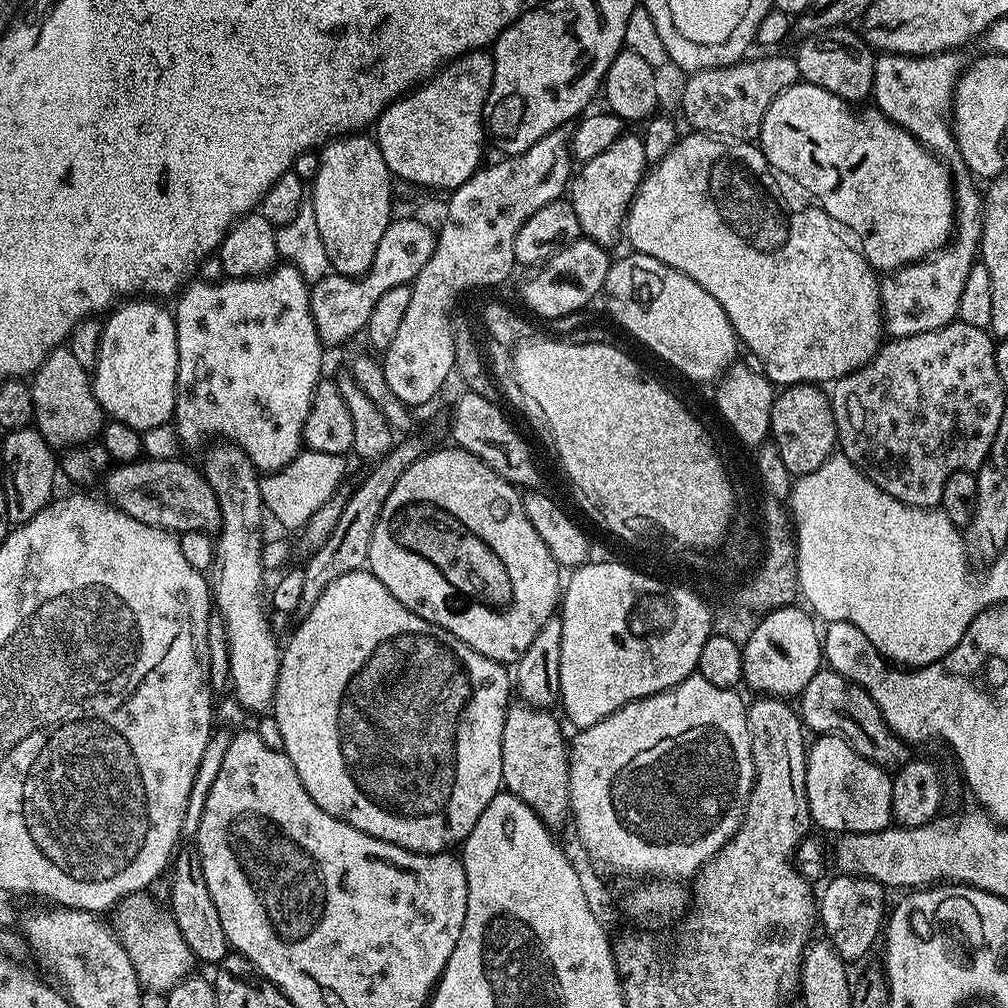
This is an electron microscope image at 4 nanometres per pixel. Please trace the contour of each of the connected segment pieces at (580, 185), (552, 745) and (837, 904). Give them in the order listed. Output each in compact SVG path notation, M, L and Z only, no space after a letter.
M631 134L619 136L610 145L610 150L602 150L598 158L590 158L579 165L570 184L570 199L574 214L578 214L578 226L587 239L605 246L612 246L616 239L621 239L628 207L640 189L648 167L643 139Z
M523 702L509 703L502 726L502 778L507 792L526 802L548 828L559 830L570 820L570 750L552 715L551 711Z
M843 874L833 875L833 880L829 879L823 885L824 893L818 896L818 924L822 929L823 935L829 944L837 952L845 962L853 962L852 960L860 960L872 947L877 947L878 941L882 936L882 929L886 924L886 907L884 908L884 895L886 889L884 885L868 880L865 876L846 876Z

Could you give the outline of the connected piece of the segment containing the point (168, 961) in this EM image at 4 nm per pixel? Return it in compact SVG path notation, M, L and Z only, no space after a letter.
M135 892L132 896L127 896L125 900L120 901L114 909L116 915L115 927L118 929L118 935L126 954L130 954L130 962L138 974L141 985L152 992L167 994L171 988L178 982L182 982L187 976L193 975L198 961L192 955L190 946L186 946L186 941L182 939L182 930L173 922L171 915L167 911L162 912L158 905L148 897L144 892Z

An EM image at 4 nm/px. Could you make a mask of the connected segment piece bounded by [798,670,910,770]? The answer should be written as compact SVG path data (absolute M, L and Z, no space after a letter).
M831 670L816 672L799 694L798 711L809 733L840 736L859 756L874 762L879 768L895 770L910 759L909 744L890 730L874 698L854 682L842 678L842 674Z

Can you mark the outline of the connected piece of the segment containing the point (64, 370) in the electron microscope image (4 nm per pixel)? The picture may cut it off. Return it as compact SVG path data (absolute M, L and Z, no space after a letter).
M61 346L51 352L42 362L42 366L36 369L30 380L32 393L34 394L34 414L36 415L34 427L42 434L46 443L53 449L67 450L76 447L77 444L87 444L95 441L101 435L106 423L106 413L96 401L96 395L92 389L92 378L89 371L78 363L78 358L66 346Z

